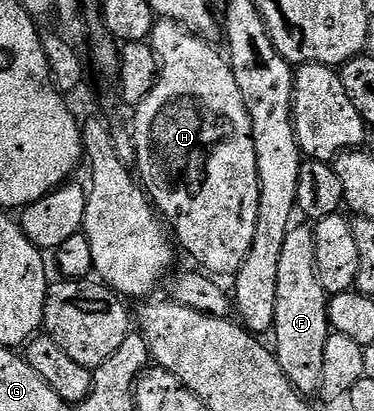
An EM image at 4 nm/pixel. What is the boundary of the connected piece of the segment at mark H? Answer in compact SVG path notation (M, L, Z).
M159 19L150 31L148 43L158 55L158 80L148 98L144 98L132 112L137 175L151 205L164 220L166 215L165 223L174 227L183 250L199 264L197 267L218 278L229 277L238 271L248 254L248 241L256 234L258 221L254 135L250 132L250 115L244 106L240 86L236 86L227 57L223 53L221 56L211 41L201 40L176 22Z

